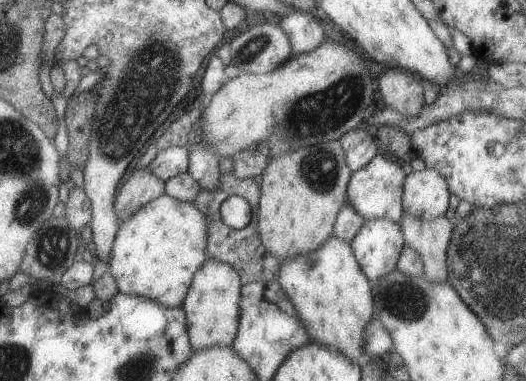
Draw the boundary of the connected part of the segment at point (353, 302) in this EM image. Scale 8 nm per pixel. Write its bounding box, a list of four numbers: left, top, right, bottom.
[278,236,375,365]

